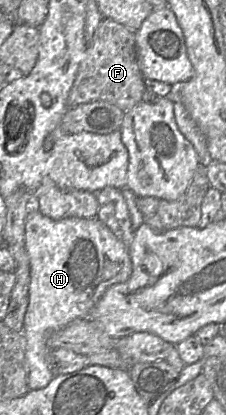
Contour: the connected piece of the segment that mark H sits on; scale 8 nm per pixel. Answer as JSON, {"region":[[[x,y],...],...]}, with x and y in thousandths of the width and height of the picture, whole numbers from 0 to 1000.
{"region":[[[155,499],[124,511],[111,535],[111,590],[133,627],[124,737],[111,754],[102,807],[115,817],[119,920],[128,940],[199,935],[239,911],[217,858],[212,814],[292,783],[354,766],[394,766],[473,696],[558,680],[584,658],[584,631],[558,595],[478,547],[420,525],[305,523],[235,530]]]}

